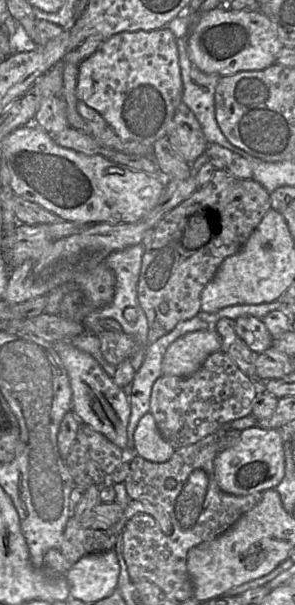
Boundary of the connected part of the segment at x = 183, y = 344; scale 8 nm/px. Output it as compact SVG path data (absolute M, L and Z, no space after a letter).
M216 330L187 333L171 343L162 360L162 376L186 376L197 371L207 357L221 351L222 339Z

